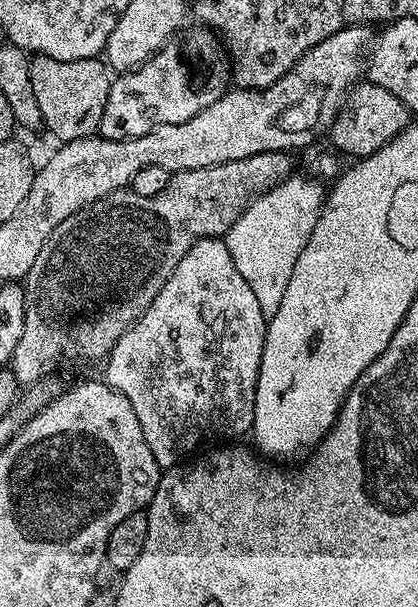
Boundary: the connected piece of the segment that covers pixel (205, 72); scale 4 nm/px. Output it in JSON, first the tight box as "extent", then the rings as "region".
{"extent":[100,25,231,139],"region":[[[201,25],[194,28],[194,31],[184,32],[182,43],[166,43],[134,71],[118,74],[110,82],[100,138],[134,139],[159,125],[182,123],[230,90],[231,63],[225,60],[226,48],[212,30]]]}

